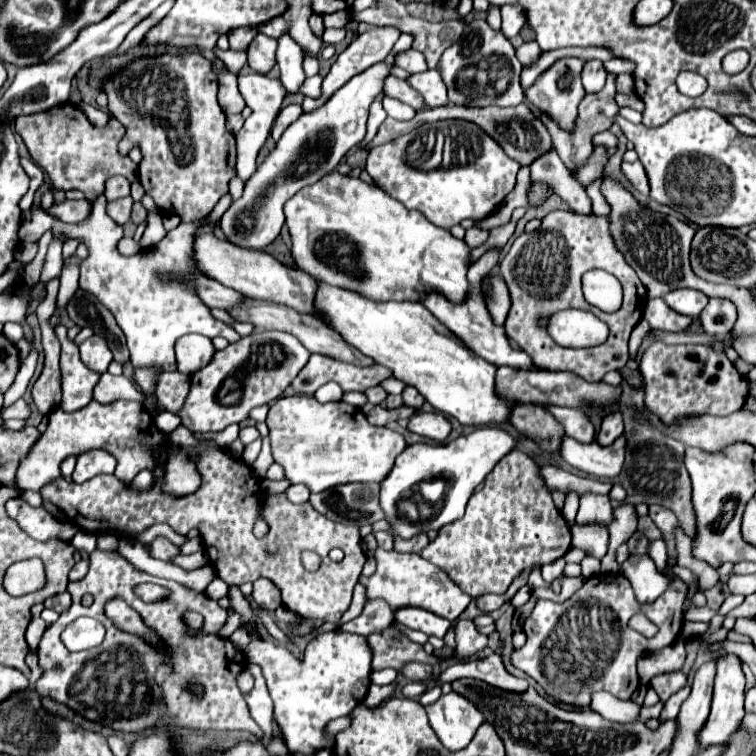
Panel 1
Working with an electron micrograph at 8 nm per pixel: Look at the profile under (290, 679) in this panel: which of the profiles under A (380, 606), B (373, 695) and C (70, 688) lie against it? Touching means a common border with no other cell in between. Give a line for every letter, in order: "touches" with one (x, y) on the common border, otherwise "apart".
A: touches (351, 633)
B: touches (366, 693)
C: touches (244, 658)

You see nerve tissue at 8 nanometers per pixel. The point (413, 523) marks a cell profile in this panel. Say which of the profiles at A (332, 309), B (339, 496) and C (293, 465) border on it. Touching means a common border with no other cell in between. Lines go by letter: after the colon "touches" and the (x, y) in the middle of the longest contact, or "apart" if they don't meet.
A: touches (487, 425)
B: touches (380, 503)
C: touches (393, 463)

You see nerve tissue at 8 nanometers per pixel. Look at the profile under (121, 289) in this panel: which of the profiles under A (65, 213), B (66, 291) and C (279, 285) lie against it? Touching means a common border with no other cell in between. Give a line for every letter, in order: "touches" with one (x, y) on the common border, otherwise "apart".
A: touches (85, 218)
B: touches (79, 273)
C: touches (191, 245)

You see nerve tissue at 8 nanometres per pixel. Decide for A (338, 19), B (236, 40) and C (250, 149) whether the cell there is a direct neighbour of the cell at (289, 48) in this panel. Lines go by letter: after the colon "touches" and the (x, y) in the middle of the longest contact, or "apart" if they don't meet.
A: apart
B: apart
C: touches (282, 85)

